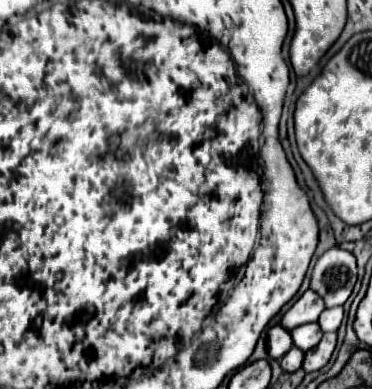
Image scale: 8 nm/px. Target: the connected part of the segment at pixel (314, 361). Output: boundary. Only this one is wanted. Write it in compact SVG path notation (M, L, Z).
M337 333L323 335L321 343L319 343L317 347L313 347L311 351L305 353L305 361L303 361L305 373L319 371L321 367L325 367L327 361L331 359L331 353L333 353L333 349L335 349L335 343L337 343Z

